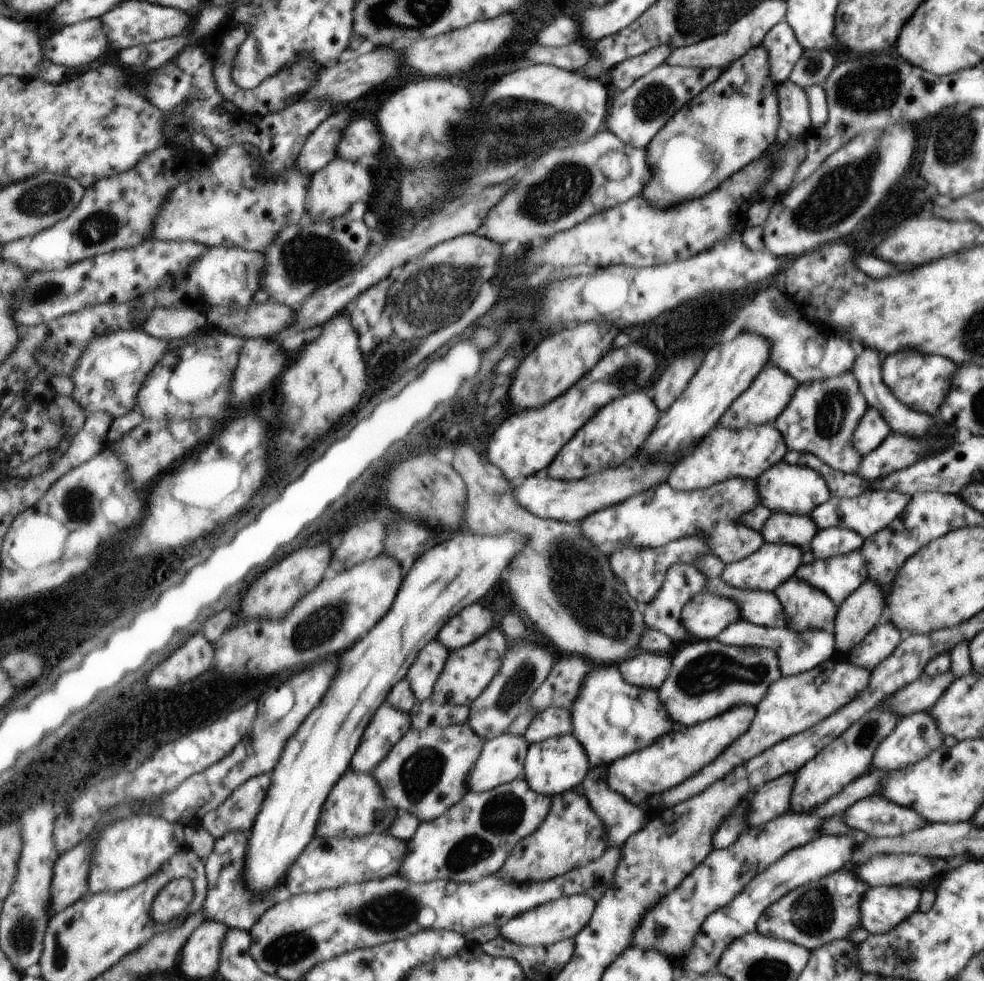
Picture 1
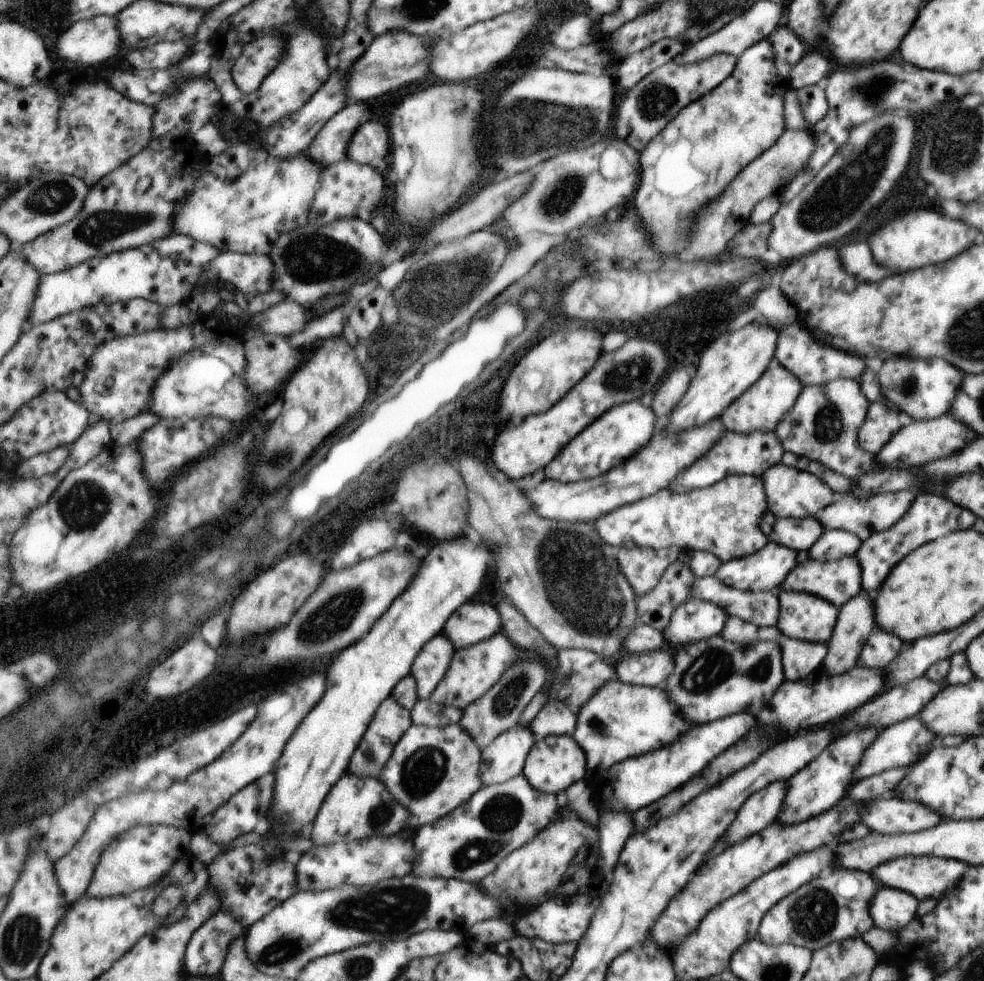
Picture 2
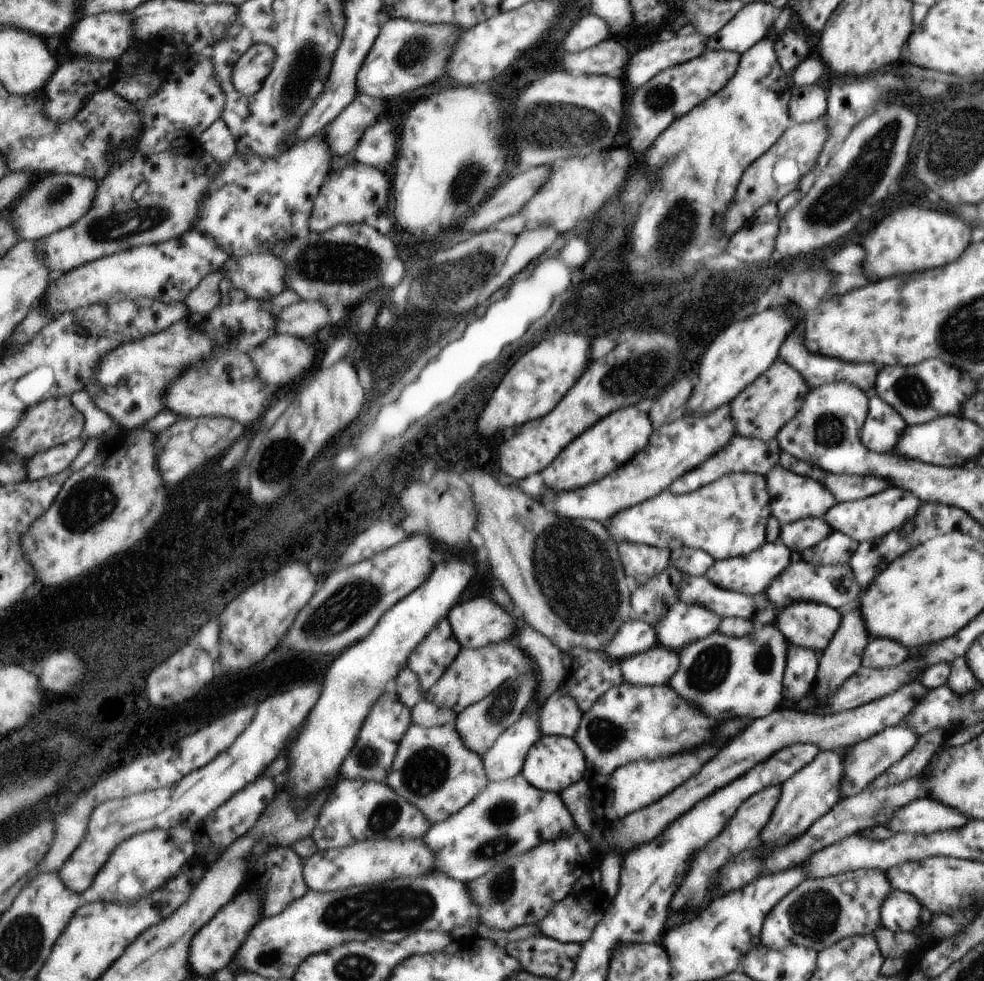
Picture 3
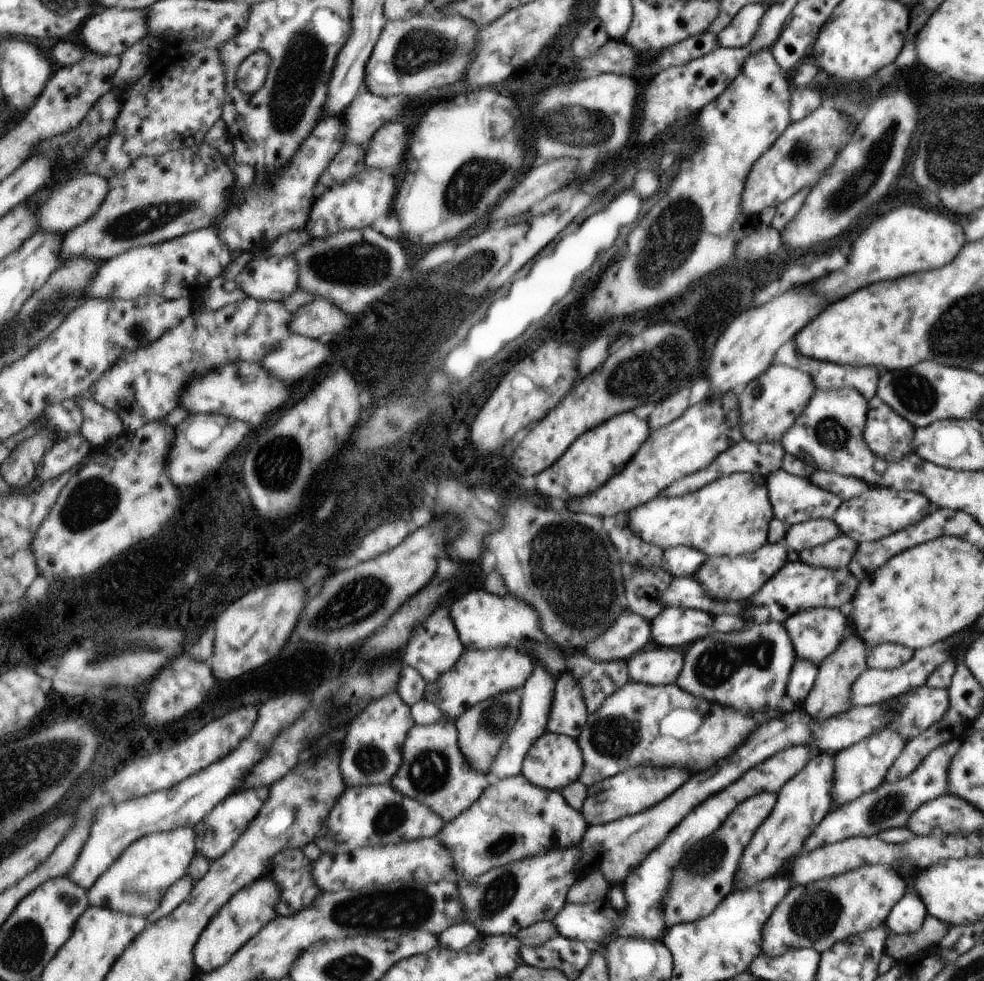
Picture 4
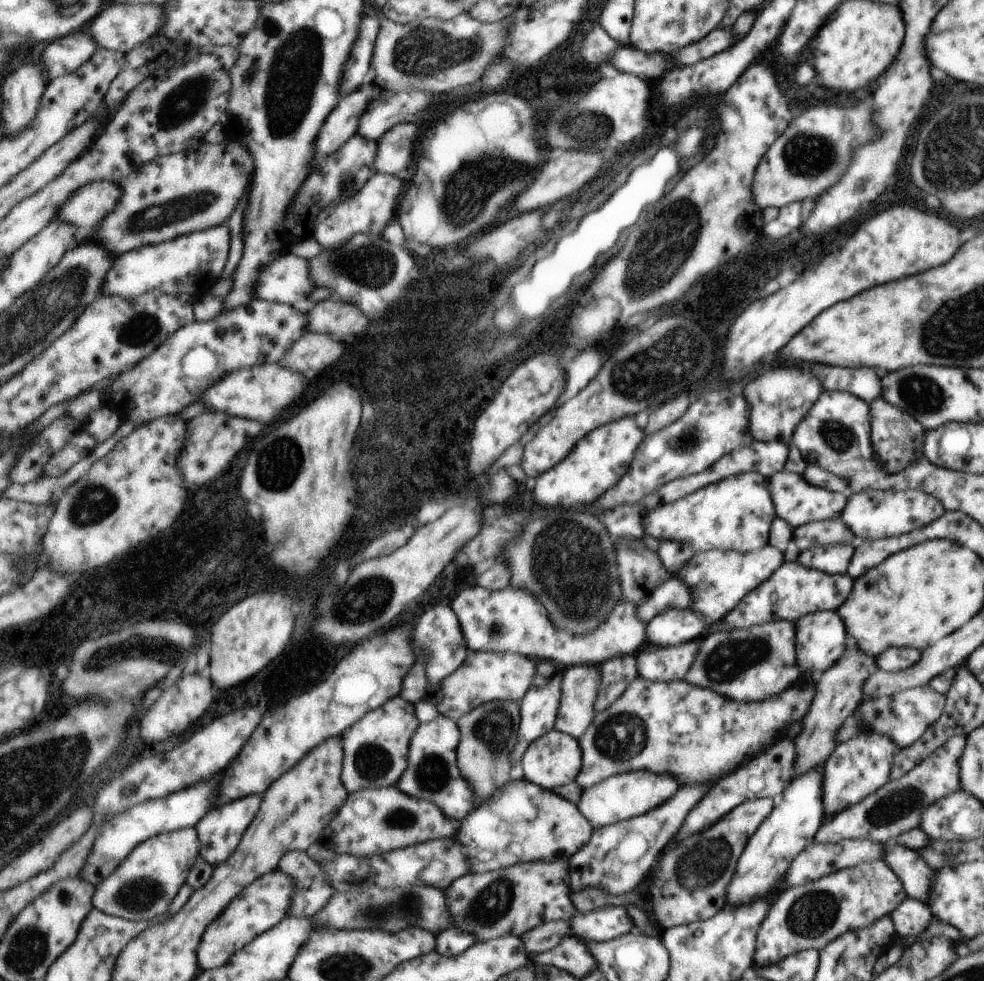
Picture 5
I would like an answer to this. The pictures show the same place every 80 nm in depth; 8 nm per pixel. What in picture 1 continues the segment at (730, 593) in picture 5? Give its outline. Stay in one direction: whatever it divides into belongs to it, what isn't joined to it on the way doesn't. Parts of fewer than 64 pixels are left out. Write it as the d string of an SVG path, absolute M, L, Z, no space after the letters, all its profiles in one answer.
M765 543L749 557L726 563L719 578L729 586L752 591L772 591L782 582L793 576L795 569L801 564L803 550L798 546L783 543Z

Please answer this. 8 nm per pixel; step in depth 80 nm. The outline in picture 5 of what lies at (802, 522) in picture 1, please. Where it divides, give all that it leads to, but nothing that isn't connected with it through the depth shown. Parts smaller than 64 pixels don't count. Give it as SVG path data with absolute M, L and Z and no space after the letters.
M839 518L810 522L792 529L792 541L799 552L813 547L852 544L857 546L852 530Z

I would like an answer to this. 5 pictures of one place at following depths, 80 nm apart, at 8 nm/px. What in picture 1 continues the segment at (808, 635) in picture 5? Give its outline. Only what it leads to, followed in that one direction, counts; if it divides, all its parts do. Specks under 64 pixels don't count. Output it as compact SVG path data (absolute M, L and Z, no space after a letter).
M794 576L772 590L784 614L784 626L801 633L807 629L830 629L837 606L826 594Z

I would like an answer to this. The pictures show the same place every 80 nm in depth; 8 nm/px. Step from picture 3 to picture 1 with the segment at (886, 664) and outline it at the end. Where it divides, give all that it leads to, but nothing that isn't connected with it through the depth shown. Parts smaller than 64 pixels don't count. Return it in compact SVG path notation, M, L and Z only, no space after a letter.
M891 623L879 624L867 633L866 638L859 645L844 655L847 662L852 664L855 662L870 671L894 652L902 636Z

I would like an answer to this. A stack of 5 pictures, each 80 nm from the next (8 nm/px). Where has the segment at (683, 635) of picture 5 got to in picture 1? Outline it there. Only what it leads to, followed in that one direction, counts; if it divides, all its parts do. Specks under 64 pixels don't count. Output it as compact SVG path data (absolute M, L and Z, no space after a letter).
M701 592L689 600L689 604L681 610L682 627L688 631L689 640L715 639L722 630L739 619L736 604L731 599L715 596L711 593Z

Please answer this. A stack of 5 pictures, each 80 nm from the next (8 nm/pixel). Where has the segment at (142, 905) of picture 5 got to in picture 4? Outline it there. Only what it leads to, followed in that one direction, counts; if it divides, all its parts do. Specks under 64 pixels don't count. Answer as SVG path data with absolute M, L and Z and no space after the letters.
M181 827L172 831L153 833L140 838L127 848L118 858L117 862L88 890L90 904L96 907L109 907L111 910L126 915L149 916L154 913L162 903L166 892L188 874L191 863L198 856L198 834L196 829Z

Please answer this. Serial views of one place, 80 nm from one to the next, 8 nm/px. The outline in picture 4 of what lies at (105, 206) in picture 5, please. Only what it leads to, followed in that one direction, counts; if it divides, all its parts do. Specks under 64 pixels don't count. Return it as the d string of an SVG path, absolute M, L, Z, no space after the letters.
M92 172L81 176L69 176L63 178L59 184L53 184L54 192L49 199L41 205L38 215L40 216L40 230L49 232L66 233L82 224L85 224L105 203L105 199L110 191L110 182L107 178Z

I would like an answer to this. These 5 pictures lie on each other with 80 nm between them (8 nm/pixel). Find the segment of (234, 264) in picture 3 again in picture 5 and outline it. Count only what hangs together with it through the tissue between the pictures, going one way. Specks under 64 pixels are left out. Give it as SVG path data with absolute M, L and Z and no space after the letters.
M291 253L278 258L269 270L263 270L263 278L259 278L258 284L261 298L289 306L309 298L316 286L307 258Z

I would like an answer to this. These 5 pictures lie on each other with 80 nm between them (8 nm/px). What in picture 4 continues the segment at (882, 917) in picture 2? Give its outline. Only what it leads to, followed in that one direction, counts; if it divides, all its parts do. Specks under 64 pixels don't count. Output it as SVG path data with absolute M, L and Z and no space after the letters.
M907 890L887 913L885 924L896 935L906 935L919 930L927 914L925 904L915 892Z

